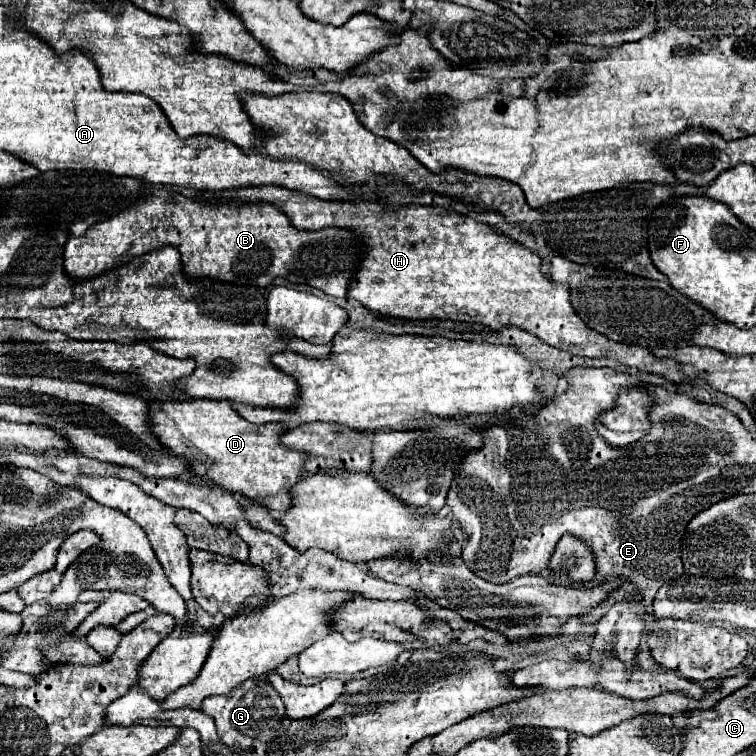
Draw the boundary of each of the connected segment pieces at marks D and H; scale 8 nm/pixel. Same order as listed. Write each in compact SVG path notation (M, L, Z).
M166 401L150 403L152 431L160 443L174 455L184 455L196 475L202 475L226 491L240 491L250 499L260 499L272 511L288 511L292 507L290 489L302 479L306 451L282 447L286 429L282 423L254 425L234 411L230 401Z
M248 187L248 189L232 189L232 191L214 191L208 193L212 199L238 199L238 201L266 201L276 207L280 207L290 219L292 225L298 229L324 229L324 227L348 227L364 237L366 245L366 257L356 273L356 277L350 283L348 297L360 301L364 307L378 315L398 317L398 319L450 319L454 323L484 323L492 329L502 329L506 325L522 327L536 337L540 337L544 343L558 347L562 351L568 351L570 355L582 355L582 357L608 357L624 367L634 367L638 371L654 373L660 377L666 377L674 383L680 383L688 379L680 363L674 359L658 359L648 349L638 345L624 345L608 339L606 335L600 335L592 331L574 311L570 303L568 285L552 283L548 275L540 271L540 255L522 243L514 241L508 235L502 235L494 231L494 227L486 223L478 223L466 215L460 215L456 211L448 211L444 207L436 205L404 205L400 209L388 209L390 205L378 203L378 201L322 201L306 193L290 191L284 187Z

